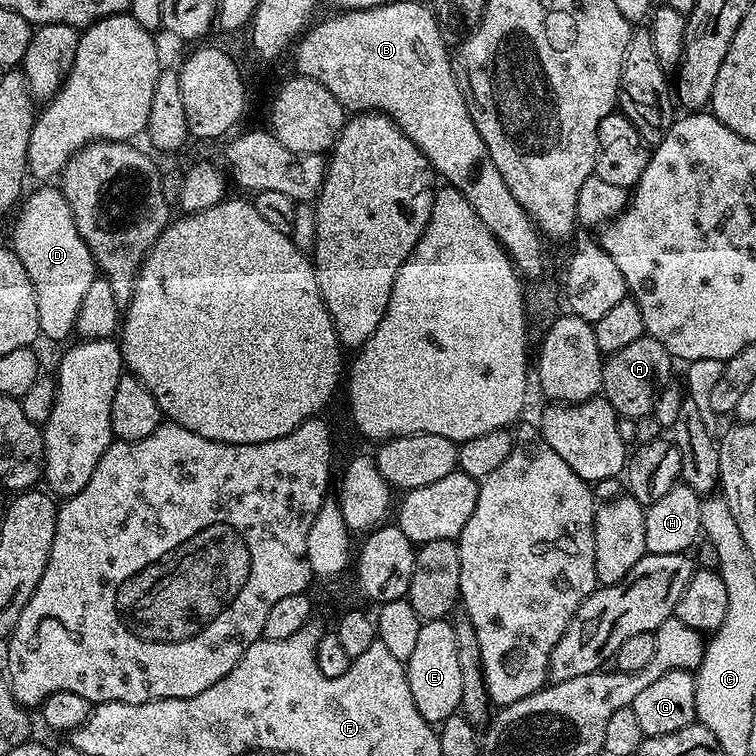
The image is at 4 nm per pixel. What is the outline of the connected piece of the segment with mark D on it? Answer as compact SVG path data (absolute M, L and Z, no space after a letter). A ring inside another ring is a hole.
M48 186L27 193L28 201L26 196L10 244L22 266L26 266L26 274L30 274L38 298L38 322L43 339L64 340L73 335L82 298L86 298L90 282L98 279L98 269L92 251L86 246L82 234L78 234L78 226L63 191L59 187L44 187Z

